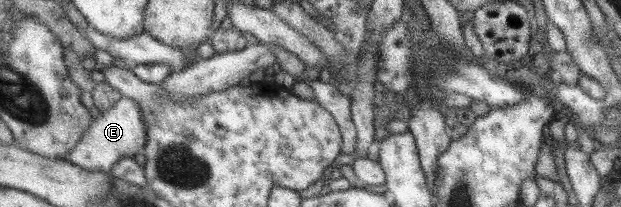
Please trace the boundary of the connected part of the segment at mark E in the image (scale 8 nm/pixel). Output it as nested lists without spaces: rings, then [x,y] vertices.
[[[121,97],[110,109],[100,111],[98,115],[91,118],[90,125],[81,135],[81,140],[77,141],[63,159],[82,169],[108,172],[122,158],[132,158],[143,149],[144,140],[145,133],[143,133],[143,123],[137,102]]]

